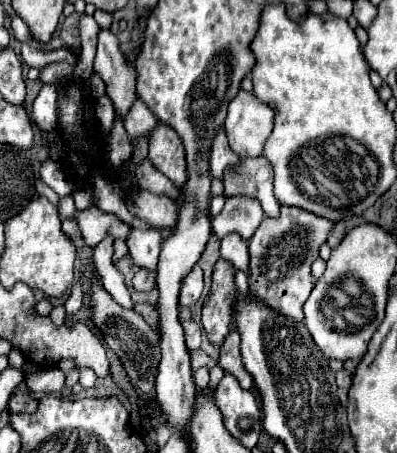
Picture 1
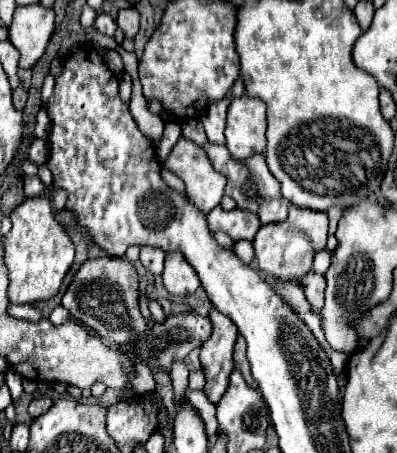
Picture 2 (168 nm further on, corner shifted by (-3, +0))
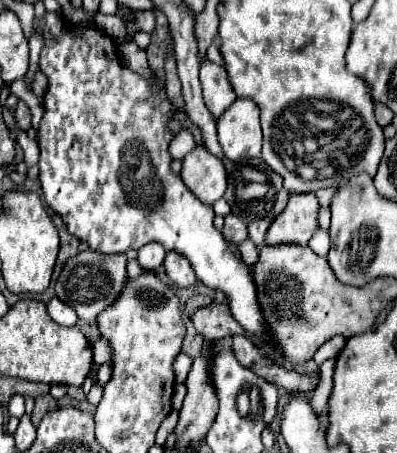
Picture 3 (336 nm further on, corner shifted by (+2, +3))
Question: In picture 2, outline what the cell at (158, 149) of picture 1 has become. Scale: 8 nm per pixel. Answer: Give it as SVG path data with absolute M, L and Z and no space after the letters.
M180 138L168 158L162 160L162 166L182 178L186 184L188 200L202 212L208 212L220 204L226 178L214 172L210 158L194 142Z

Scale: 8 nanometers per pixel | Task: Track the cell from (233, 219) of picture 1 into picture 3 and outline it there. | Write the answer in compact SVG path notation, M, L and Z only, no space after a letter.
M229 213L225 217L225 225L223 225L223 231L221 233L223 233L223 237L225 237L227 243L239 245L241 241L247 239L247 225L239 217L235 217L233 213Z

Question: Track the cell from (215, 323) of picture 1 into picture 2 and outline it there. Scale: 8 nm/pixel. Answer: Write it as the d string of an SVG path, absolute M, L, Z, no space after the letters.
M214 306L208 312L208 318L214 326L212 336L204 342L204 348L200 352L200 362L206 372L206 388L204 394L210 402L218 402L218 398L224 394L228 384L228 374L234 368L232 362L232 350L238 336L238 328L234 322L226 316L222 316Z

